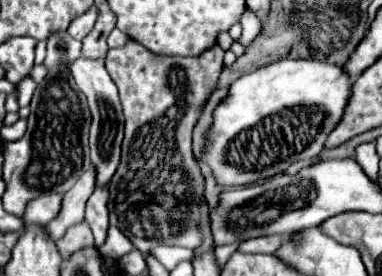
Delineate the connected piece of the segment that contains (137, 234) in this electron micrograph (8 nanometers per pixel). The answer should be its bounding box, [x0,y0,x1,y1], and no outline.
[106,41,222,253]

